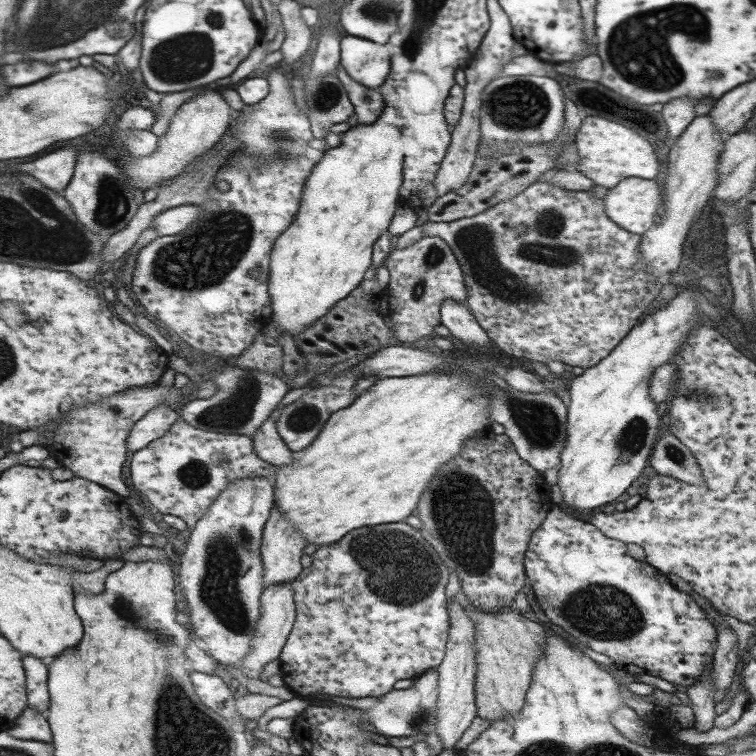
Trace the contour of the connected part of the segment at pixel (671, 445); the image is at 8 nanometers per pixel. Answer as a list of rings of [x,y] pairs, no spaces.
[[[664,431],[656,441],[651,462],[652,468],[661,475],[674,476],[690,484],[702,482],[700,468],[692,452],[669,431]]]

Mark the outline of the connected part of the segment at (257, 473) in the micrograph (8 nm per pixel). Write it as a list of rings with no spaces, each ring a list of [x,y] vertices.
[[[177,418],[164,436],[148,443],[145,449],[133,454],[131,461],[131,476],[138,490],[148,497],[148,502],[158,508],[158,512],[174,514],[186,522],[188,529],[194,528],[196,521],[200,520],[204,513],[209,512],[212,504],[219,500],[220,494],[232,481],[244,477],[266,477],[268,480],[276,480],[279,468],[259,457],[255,450],[254,440],[246,435],[217,433],[205,431],[194,427],[191,423]]]

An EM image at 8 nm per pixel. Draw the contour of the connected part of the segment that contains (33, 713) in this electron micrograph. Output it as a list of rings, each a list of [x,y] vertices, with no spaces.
[[[31,707],[7,729],[16,738],[28,739],[29,741],[54,742],[54,730],[52,724],[50,724],[48,712],[42,713]]]

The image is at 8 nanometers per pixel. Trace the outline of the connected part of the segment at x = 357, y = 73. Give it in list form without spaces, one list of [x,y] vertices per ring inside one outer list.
[[[346,35],[341,40],[341,64],[348,76],[368,88],[384,84],[390,72],[390,50],[366,38]]]

